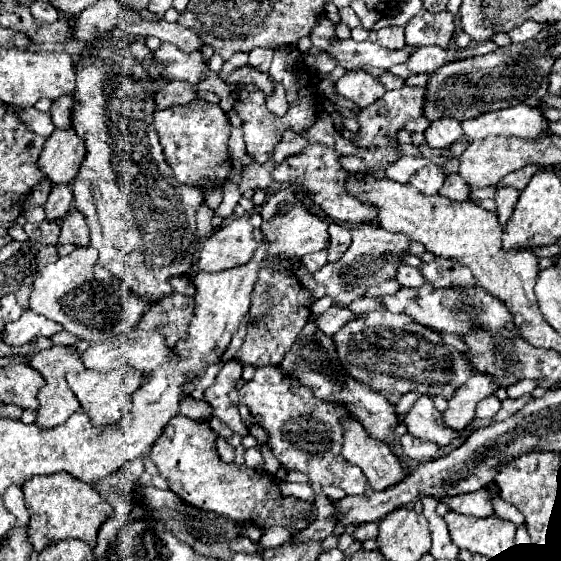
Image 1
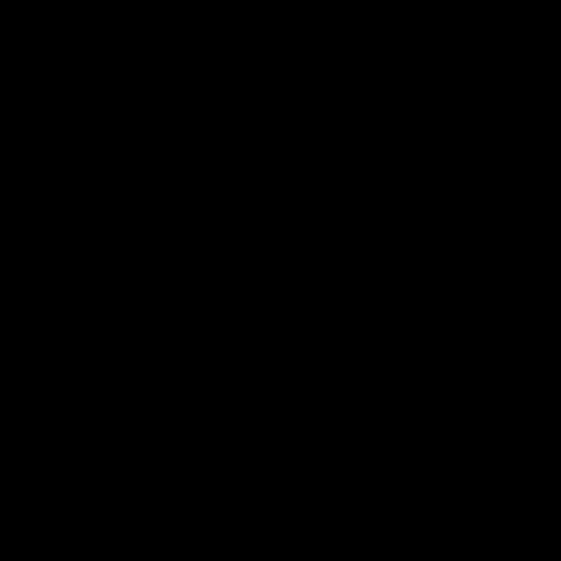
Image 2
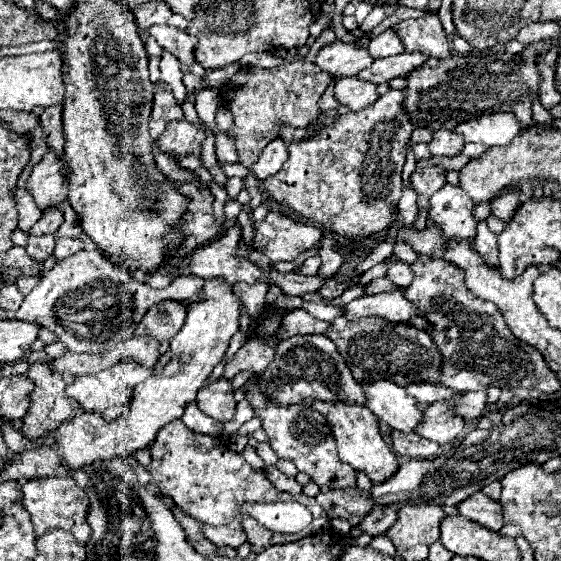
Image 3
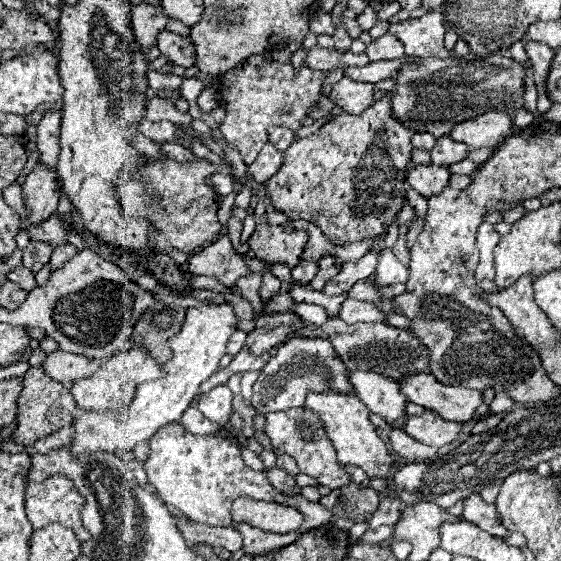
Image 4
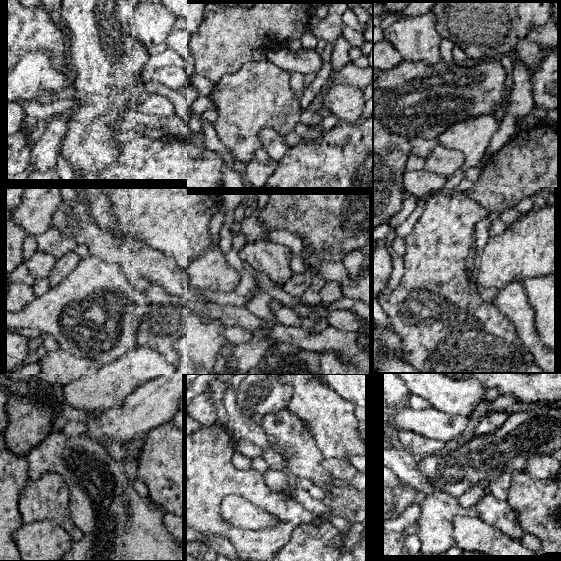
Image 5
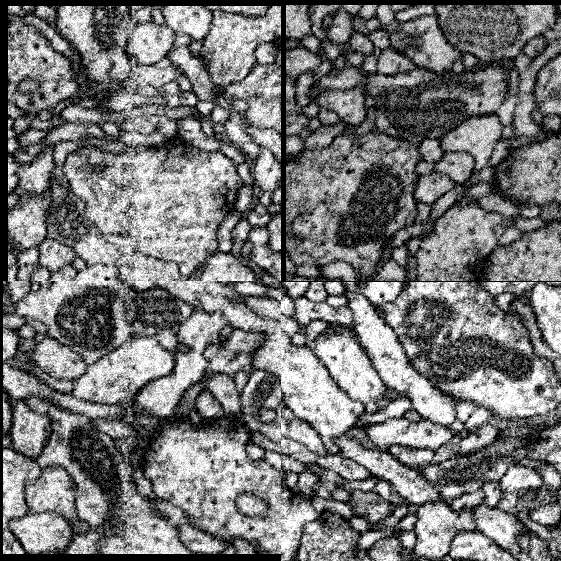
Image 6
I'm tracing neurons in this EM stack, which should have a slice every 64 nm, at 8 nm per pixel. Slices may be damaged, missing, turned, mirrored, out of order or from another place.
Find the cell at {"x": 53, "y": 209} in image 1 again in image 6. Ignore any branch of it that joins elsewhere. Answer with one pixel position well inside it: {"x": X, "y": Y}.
{"x": 53, "y": 256}

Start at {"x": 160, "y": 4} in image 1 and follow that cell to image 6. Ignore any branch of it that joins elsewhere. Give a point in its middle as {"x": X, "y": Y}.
{"x": 149, "y": 43}

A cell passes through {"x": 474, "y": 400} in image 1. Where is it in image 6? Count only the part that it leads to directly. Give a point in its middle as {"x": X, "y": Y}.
{"x": 419, "y": 434}

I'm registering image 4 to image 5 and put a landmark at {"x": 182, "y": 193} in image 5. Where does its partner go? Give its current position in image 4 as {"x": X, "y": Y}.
{"x": 176, "y": 191}

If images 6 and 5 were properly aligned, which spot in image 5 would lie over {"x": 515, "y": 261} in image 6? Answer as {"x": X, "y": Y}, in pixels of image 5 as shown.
{"x": 502, "y": 254}

